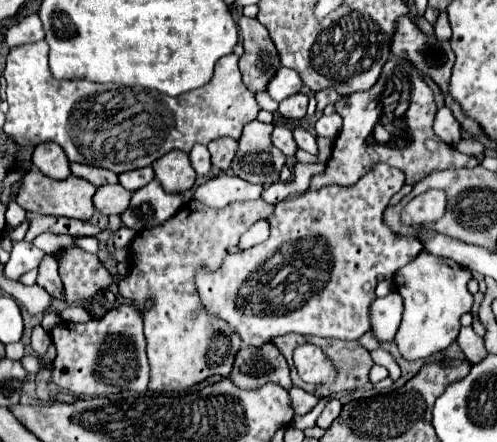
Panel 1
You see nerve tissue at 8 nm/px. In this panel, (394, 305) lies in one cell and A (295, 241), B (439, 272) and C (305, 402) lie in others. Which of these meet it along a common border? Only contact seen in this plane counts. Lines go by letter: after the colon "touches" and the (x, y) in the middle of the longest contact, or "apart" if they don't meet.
A: touches (369, 314)
B: touches (401, 313)
C: apart

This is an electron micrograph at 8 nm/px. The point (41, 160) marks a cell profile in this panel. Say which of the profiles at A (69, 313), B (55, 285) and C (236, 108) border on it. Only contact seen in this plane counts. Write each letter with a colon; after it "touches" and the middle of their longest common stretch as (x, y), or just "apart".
A: apart
B: apart
C: touches (59, 146)

